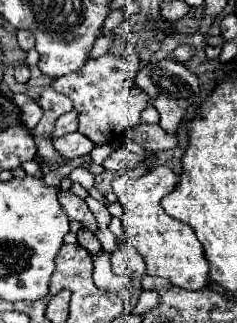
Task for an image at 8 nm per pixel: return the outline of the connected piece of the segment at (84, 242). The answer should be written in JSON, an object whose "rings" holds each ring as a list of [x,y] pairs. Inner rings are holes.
{"rings":[[[82,227],[82,229],[78,231],[78,243],[80,243],[84,249],[88,249],[92,255],[98,255],[98,253],[102,251],[102,245],[100,245],[98,237],[92,235],[90,229],[84,229],[84,227]]]}

